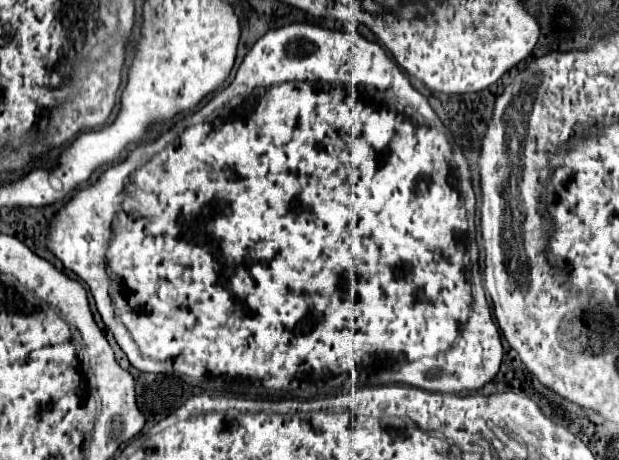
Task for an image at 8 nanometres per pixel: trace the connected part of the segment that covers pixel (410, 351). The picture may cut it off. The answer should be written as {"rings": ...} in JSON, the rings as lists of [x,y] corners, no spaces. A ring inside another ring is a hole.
{"rings":[[[293,23],[279,29],[271,29],[261,39],[257,39],[257,43],[245,55],[243,63],[235,73],[233,83],[227,89],[221,89],[197,113],[177,121],[167,131],[167,135],[161,135],[151,143],[143,143],[135,147],[125,161],[111,165],[107,171],[99,175],[99,179],[93,185],[77,191],[53,215],[47,231],[47,247],[65,265],[65,269],[73,271],[91,287],[103,323],[111,329],[117,343],[123,345],[121,349],[131,359],[131,365],[139,371],[167,373],[167,375],[181,373],[187,377],[195,377],[199,381],[209,381],[219,391],[229,391],[235,395],[249,393],[249,397],[253,399],[273,399],[273,401],[277,399],[277,393],[295,393],[295,399],[299,399],[299,393],[315,393],[315,385],[323,385],[323,381],[331,381],[333,393],[337,389],[347,393],[355,387],[373,387],[387,383],[405,383],[425,391],[441,391],[441,393],[477,391],[489,381],[493,381],[493,377],[499,373],[499,365],[503,359],[503,345],[501,345],[501,331],[491,321],[491,309],[481,281],[477,229],[473,221],[475,193],[471,191],[469,163],[463,157],[463,153],[457,149],[457,145],[451,141],[451,137],[447,137],[449,131],[445,133],[443,127],[445,125],[431,109],[427,97],[421,95],[411,85],[407,75],[387,55],[387,51],[381,45],[363,39],[359,33],[329,31],[307,23]],[[233,95],[243,97],[243,103],[227,109]],[[195,123],[207,123],[213,129],[213,133],[211,129],[203,131],[203,135],[193,137],[193,145],[179,145],[177,135],[187,125],[195,125]],[[451,165],[457,181],[455,185],[459,191],[449,181]]]}

